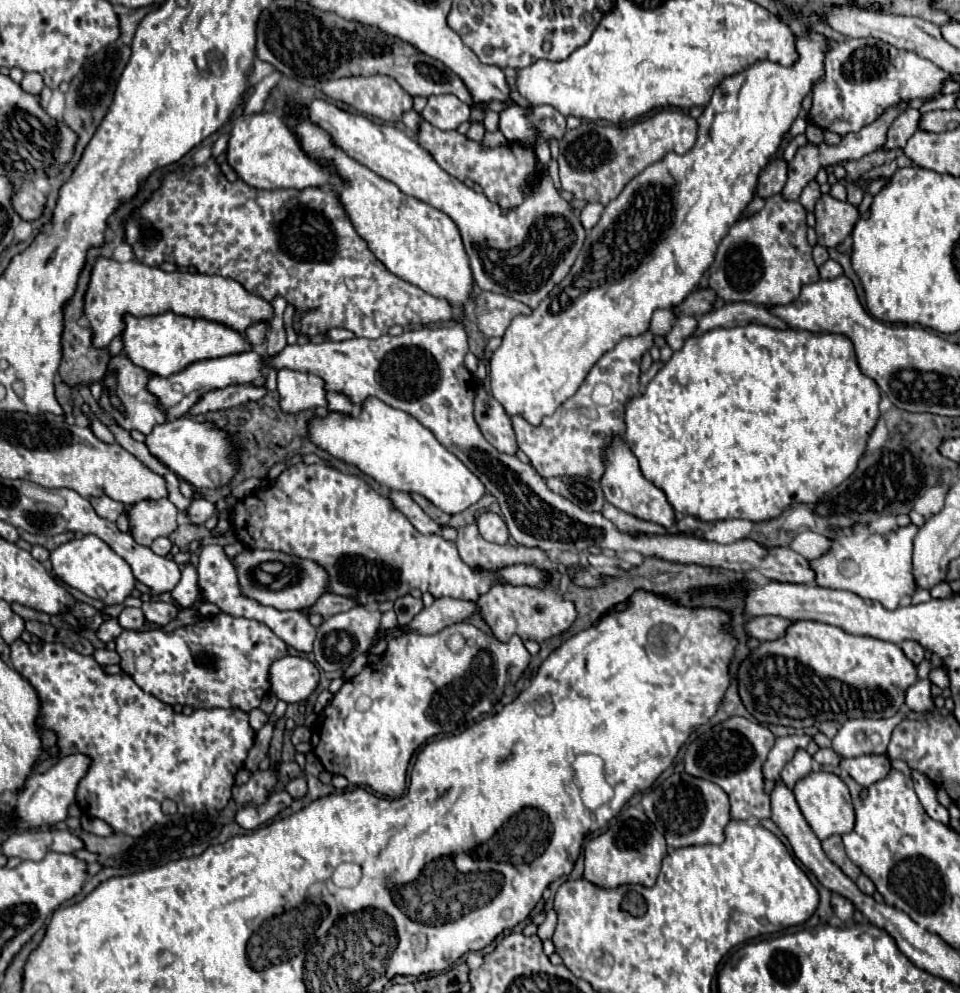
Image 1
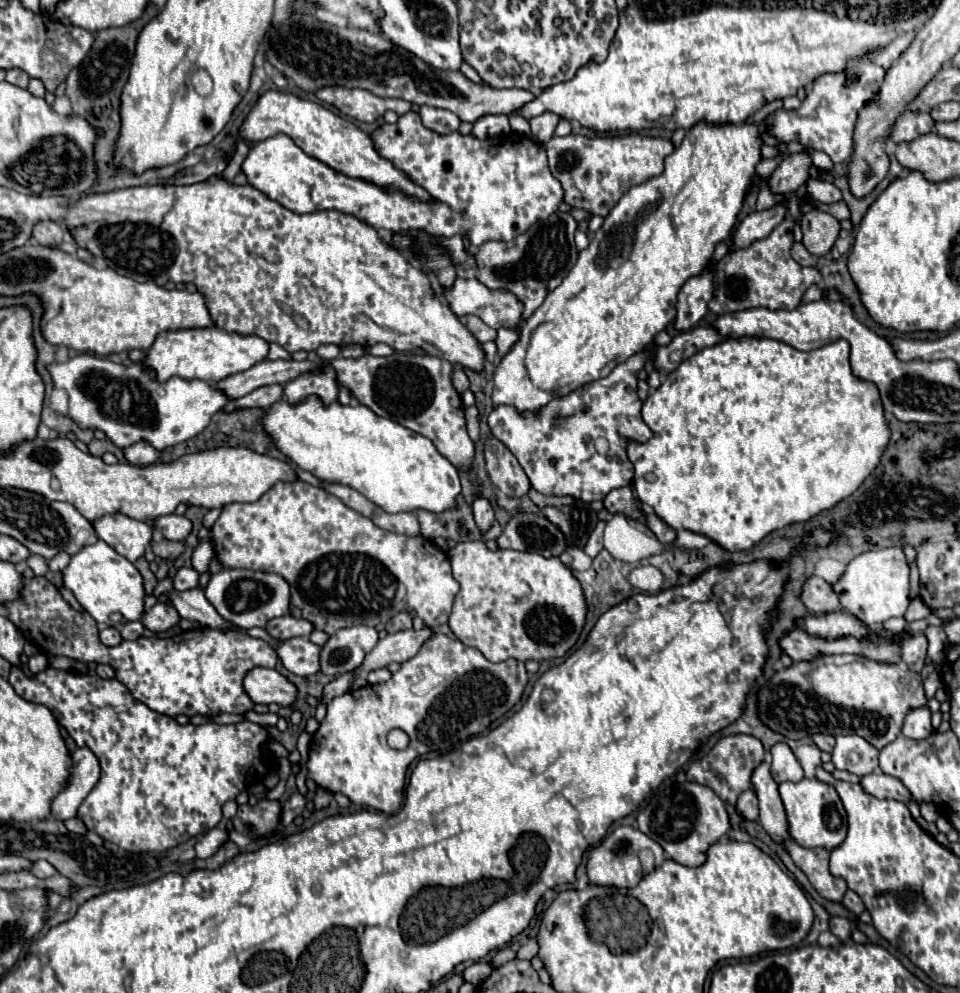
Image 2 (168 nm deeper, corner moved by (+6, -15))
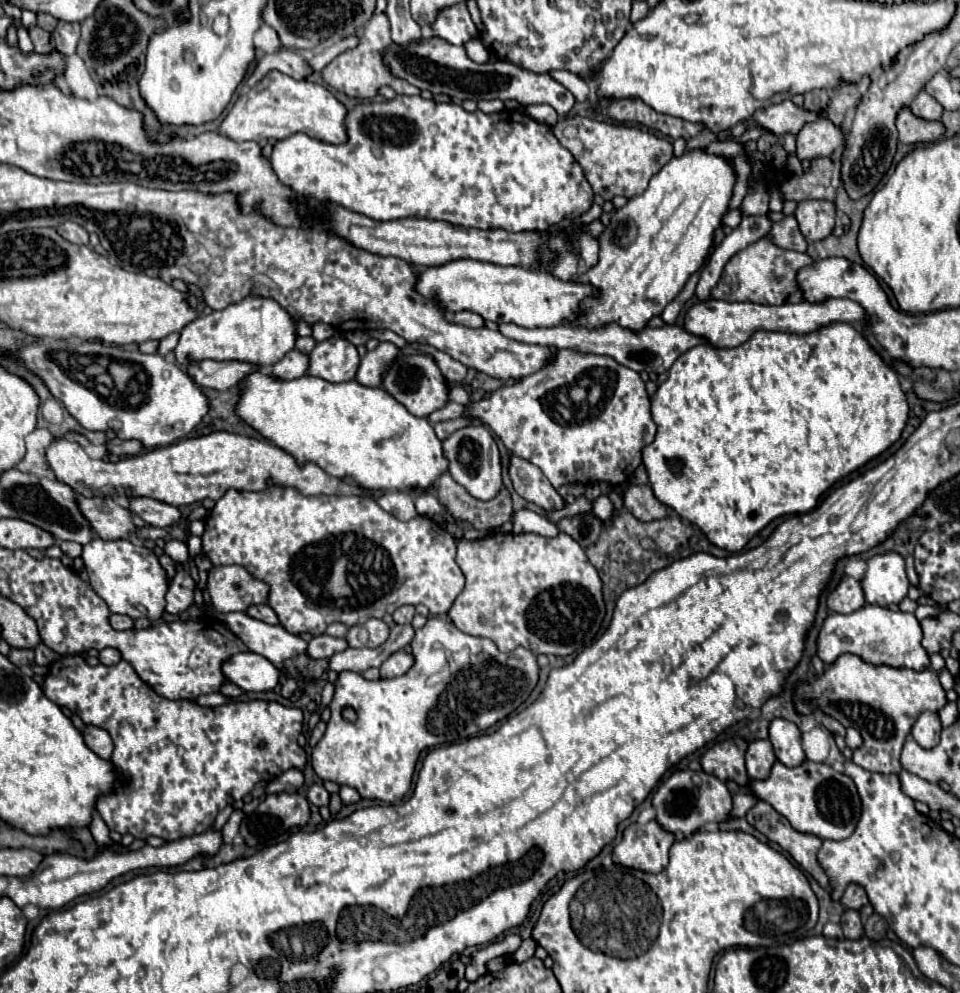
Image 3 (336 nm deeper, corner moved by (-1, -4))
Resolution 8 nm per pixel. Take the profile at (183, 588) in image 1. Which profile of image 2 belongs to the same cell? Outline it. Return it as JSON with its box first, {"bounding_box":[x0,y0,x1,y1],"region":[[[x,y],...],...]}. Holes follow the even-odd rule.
{"bounding_box":[174,568,198,590],"region":[[[178,568],[174,576],[174,588],[176,590],[190,590],[198,586],[198,572],[192,568]]]}

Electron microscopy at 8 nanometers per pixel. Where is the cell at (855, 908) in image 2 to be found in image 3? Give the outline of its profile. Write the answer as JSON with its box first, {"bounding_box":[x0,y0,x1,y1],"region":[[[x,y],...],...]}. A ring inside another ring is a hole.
{"bounding_box":[841,883,869,909],"region":[[[851,883],[851,885],[845,889],[845,893],[843,893],[843,897],[841,897],[841,903],[843,903],[845,907],[849,907],[849,909],[861,909],[863,905],[869,903],[869,897],[867,897],[867,893],[865,893],[865,889],[863,889],[861,885]]]}

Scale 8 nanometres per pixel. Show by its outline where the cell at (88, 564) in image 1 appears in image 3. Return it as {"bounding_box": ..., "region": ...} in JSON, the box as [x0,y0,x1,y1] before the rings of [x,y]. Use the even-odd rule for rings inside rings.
{"bounding_box":[81,537,167,621],"region":[[[93,537],[83,545],[81,557],[93,591],[107,603],[111,613],[129,615],[131,619],[147,617],[151,621],[163,615],[167,577],[153,551],[133,541],[105,541],[101,537]]]}

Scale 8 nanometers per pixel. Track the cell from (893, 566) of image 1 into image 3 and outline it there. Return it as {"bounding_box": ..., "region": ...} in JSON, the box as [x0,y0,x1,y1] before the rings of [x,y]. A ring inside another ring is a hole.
{"bounding_box":[861,551,909,607],"region":[[[895,551],[873,555],[867,561],[867,571],[861,579],[861,589],[865,593],[865,601],[871,605],[889,607],[901,603],[907,597],[909,589],[903,555]]]}

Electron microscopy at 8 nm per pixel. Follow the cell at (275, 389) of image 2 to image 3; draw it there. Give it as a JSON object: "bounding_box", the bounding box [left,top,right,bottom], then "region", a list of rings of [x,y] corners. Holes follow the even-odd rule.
{"bounding_box":[271,349,307,381],"region":[[[291,349],[281,361],[277,361],[271,367],[271,377],[281,379],[281,381],[289,381],[289,379],[297,379],[303,377],[307,371],[307,355],[299,353],[297,349]]]}

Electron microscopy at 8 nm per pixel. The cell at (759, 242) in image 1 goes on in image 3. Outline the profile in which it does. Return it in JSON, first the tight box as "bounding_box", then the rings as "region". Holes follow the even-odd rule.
{"bounding_box":[711,237,815,305],"region":[[[761,237],[759,241],[751,243],[747,249],[739,251],[735,257],[729,259],[717,287],[711,291],[711,297],[723,301],[751,301],[751,303],[765,303],[765,305],[781,305],[791,293],[799,289],[797,273],[813,263],[815,261],[809,255],[781,249],[769,237]]]}

